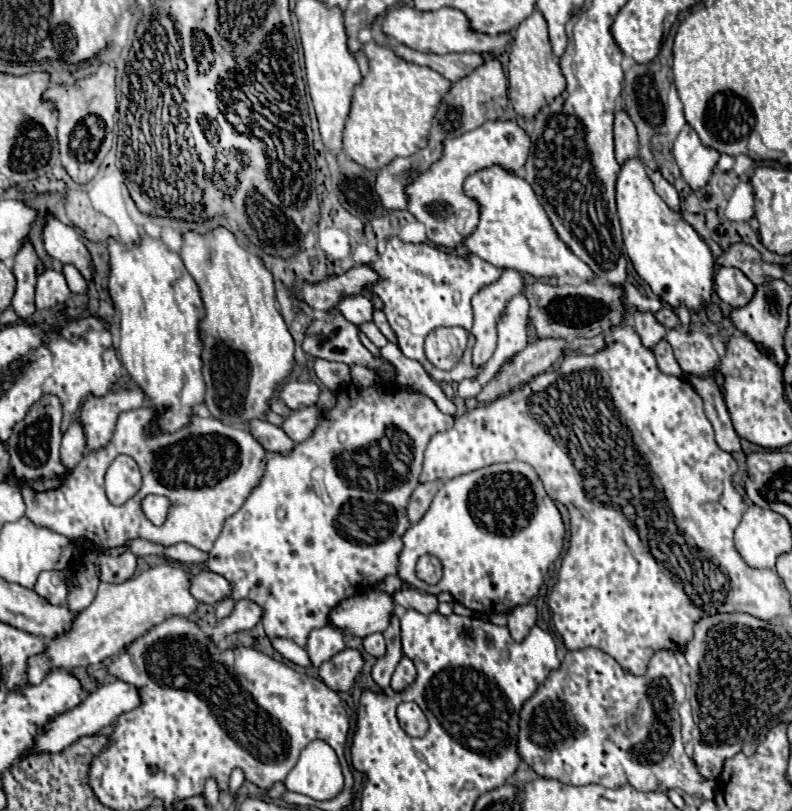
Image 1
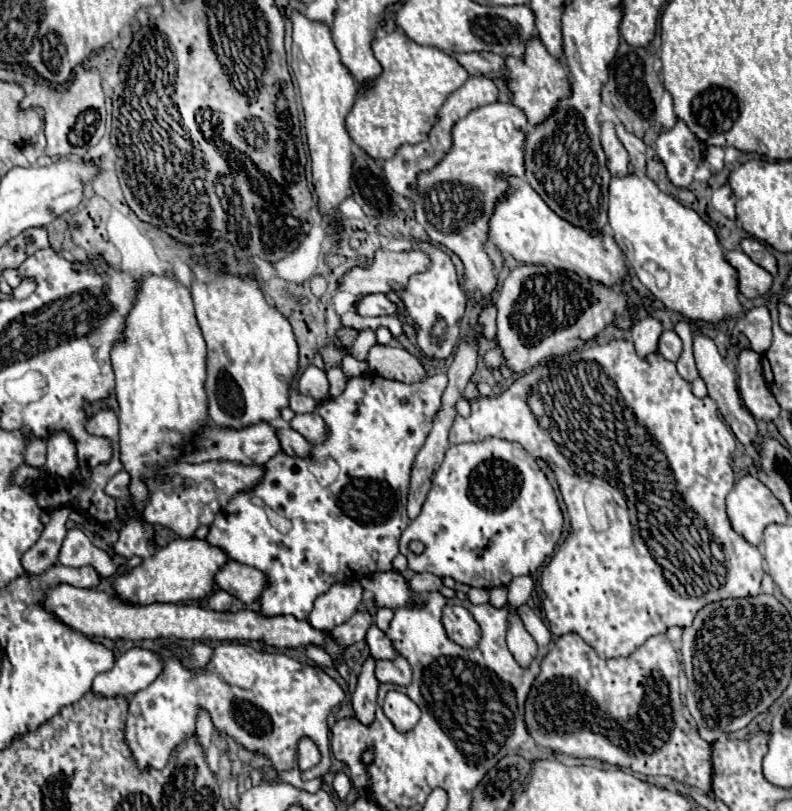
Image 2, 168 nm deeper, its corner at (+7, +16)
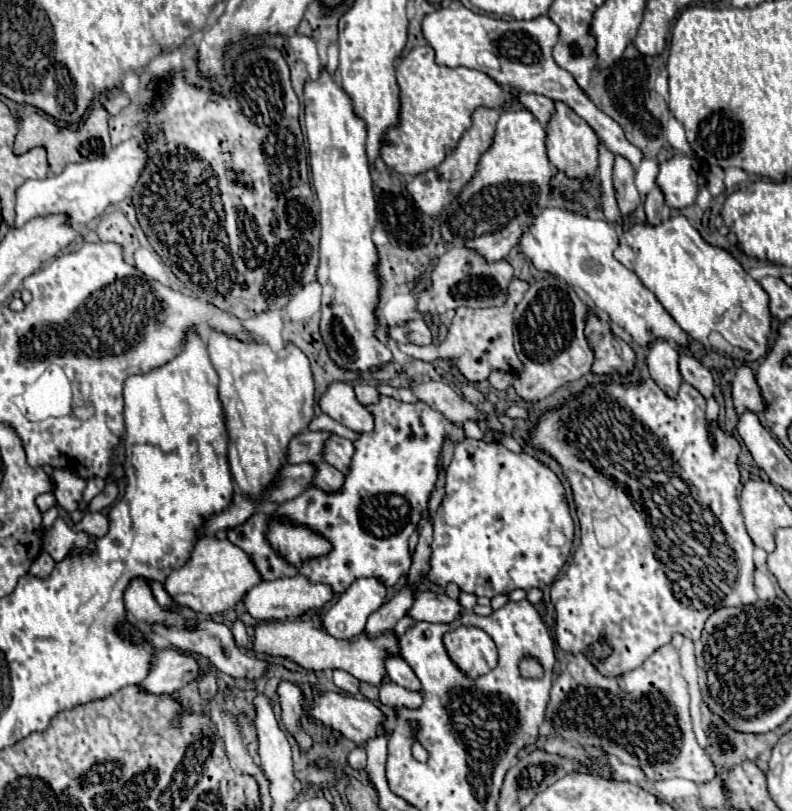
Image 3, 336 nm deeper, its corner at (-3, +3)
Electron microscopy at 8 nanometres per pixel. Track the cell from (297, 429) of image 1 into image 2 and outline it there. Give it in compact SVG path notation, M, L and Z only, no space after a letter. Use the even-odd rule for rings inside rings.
M317 412L311 414L297 414L289 426L297 432L301 432L301 436L305 436L311 444L321 444L327 438L327 426L323 422L323 418Z

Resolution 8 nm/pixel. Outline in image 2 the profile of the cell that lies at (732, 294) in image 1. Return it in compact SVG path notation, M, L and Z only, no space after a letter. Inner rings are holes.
M741 250L727 252L727 260L739 272L739 292L745 298L759 298L771 290L773 286L771 274L759 264L755 264L745 252Z

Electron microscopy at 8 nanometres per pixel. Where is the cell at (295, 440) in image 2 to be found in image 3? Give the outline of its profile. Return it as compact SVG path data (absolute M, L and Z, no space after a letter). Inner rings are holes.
M317 461L315 465L315 485L325 491L335 491L343 485L343 473L325 461Z

